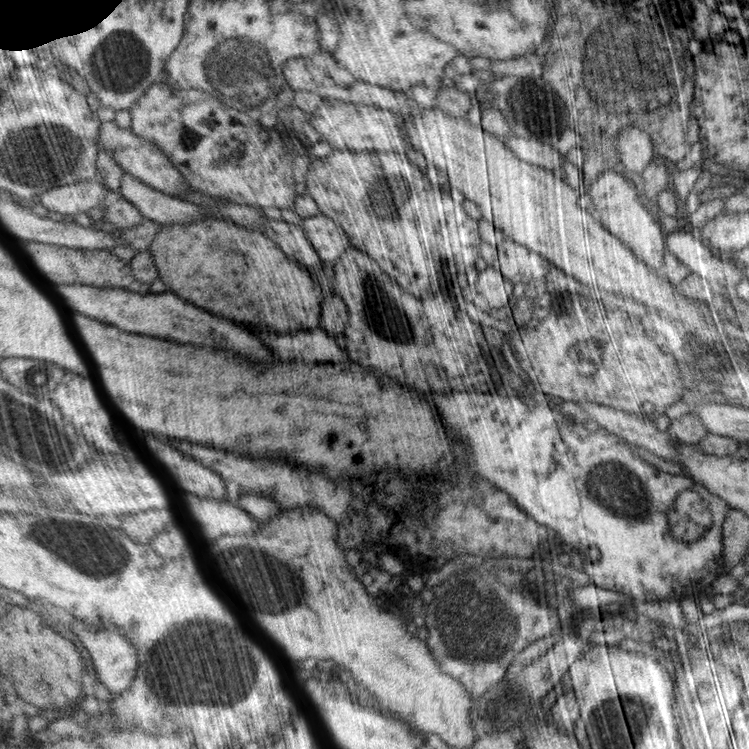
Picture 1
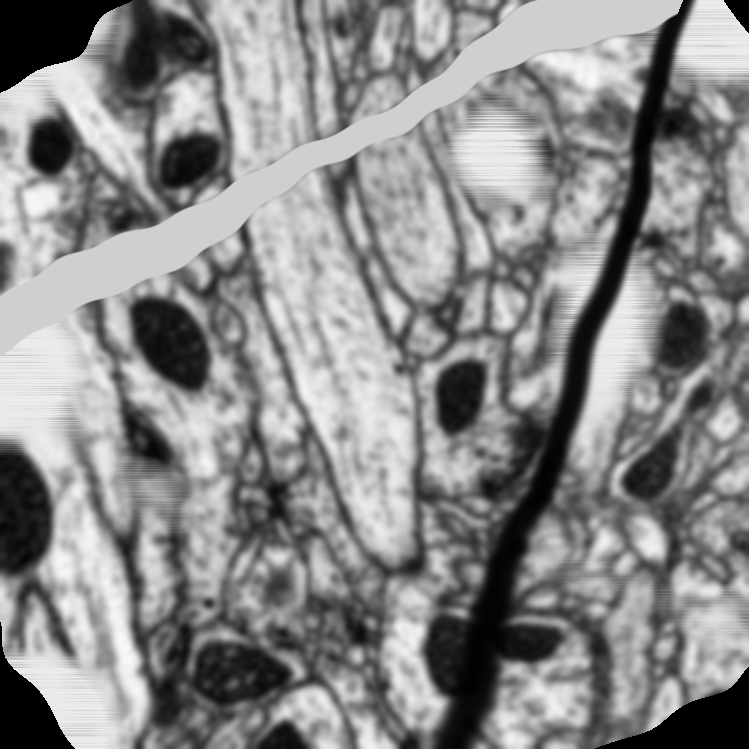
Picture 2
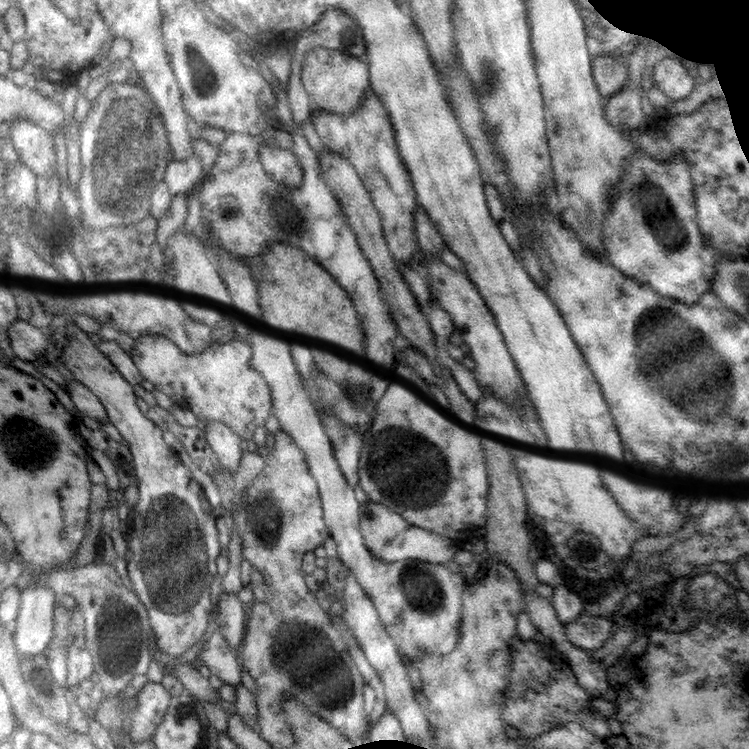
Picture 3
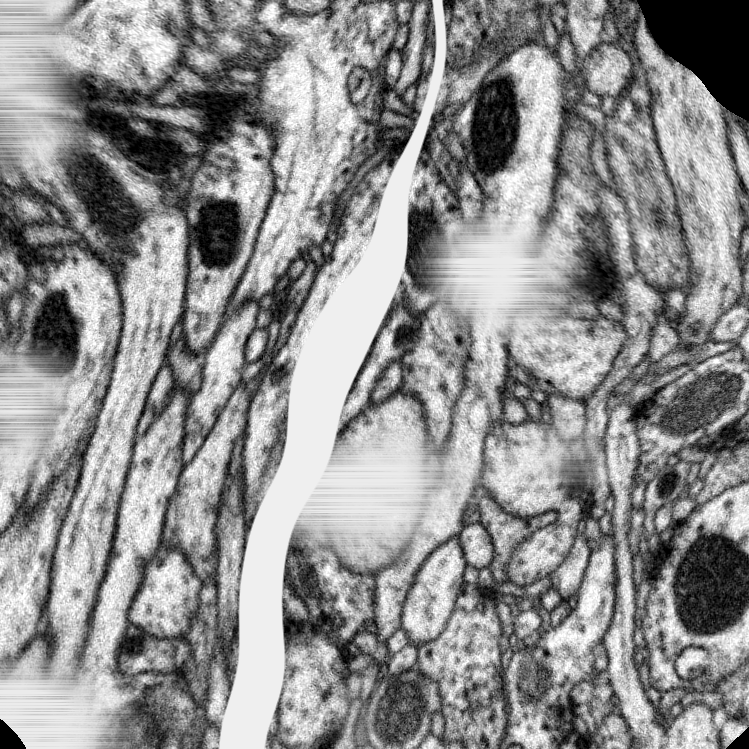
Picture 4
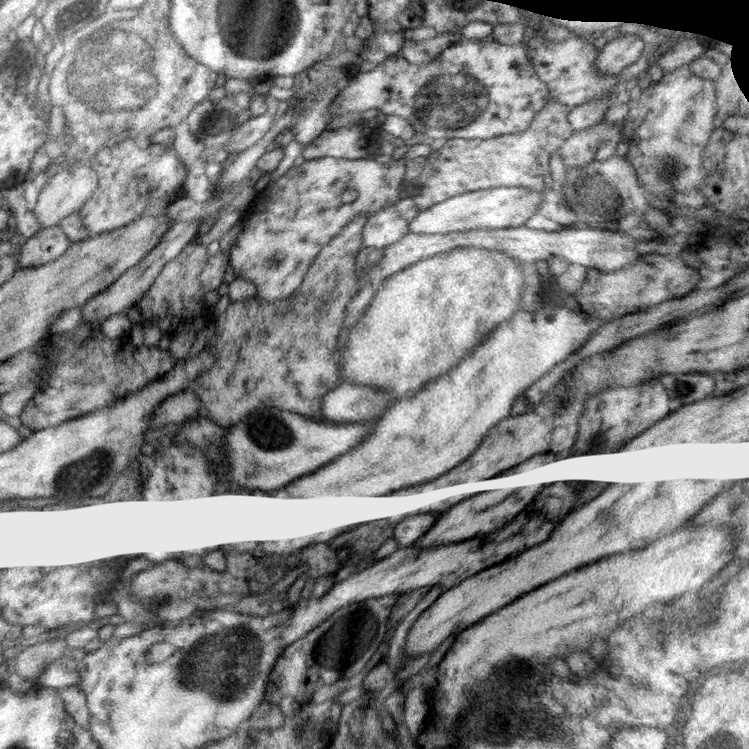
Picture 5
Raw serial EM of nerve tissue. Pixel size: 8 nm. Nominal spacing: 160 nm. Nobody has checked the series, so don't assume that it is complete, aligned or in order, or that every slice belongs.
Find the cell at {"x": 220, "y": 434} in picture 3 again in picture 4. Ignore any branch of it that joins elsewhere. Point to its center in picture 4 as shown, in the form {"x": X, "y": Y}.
{"x": 568, "y": 415}

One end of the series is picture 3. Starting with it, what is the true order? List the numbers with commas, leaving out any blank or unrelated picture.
3, 4, 5, 1, 2

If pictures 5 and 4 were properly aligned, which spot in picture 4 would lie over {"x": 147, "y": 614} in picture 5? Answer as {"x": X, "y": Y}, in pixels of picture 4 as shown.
{"x": 390, "y": 98}

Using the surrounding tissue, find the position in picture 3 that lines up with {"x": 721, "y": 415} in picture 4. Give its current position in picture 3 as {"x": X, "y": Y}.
{"x": 151, "y": 562}

